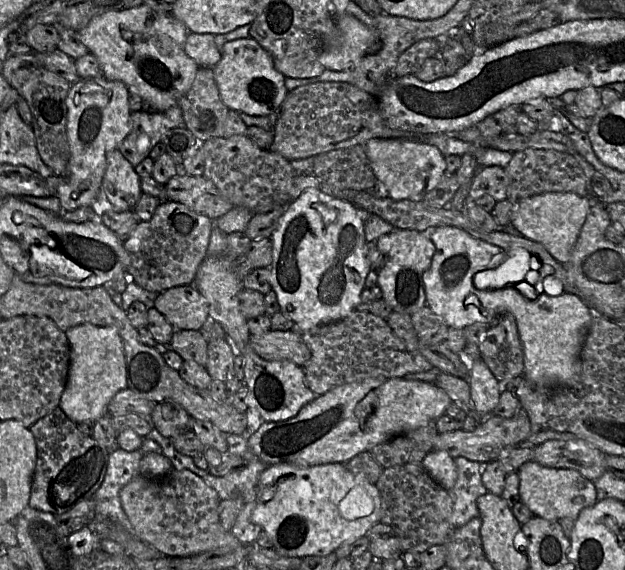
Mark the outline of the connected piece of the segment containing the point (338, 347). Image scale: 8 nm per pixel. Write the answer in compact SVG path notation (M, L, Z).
M353 310L347 317L327 324L302 329L294 324L293 329L308 346L311 357L302 369L312 392L317 396L349 383L367 378L403 378L407 374L424 372L433 369L433 365L418 351L410 350L390 328L386 319L372 314L370 311Z

